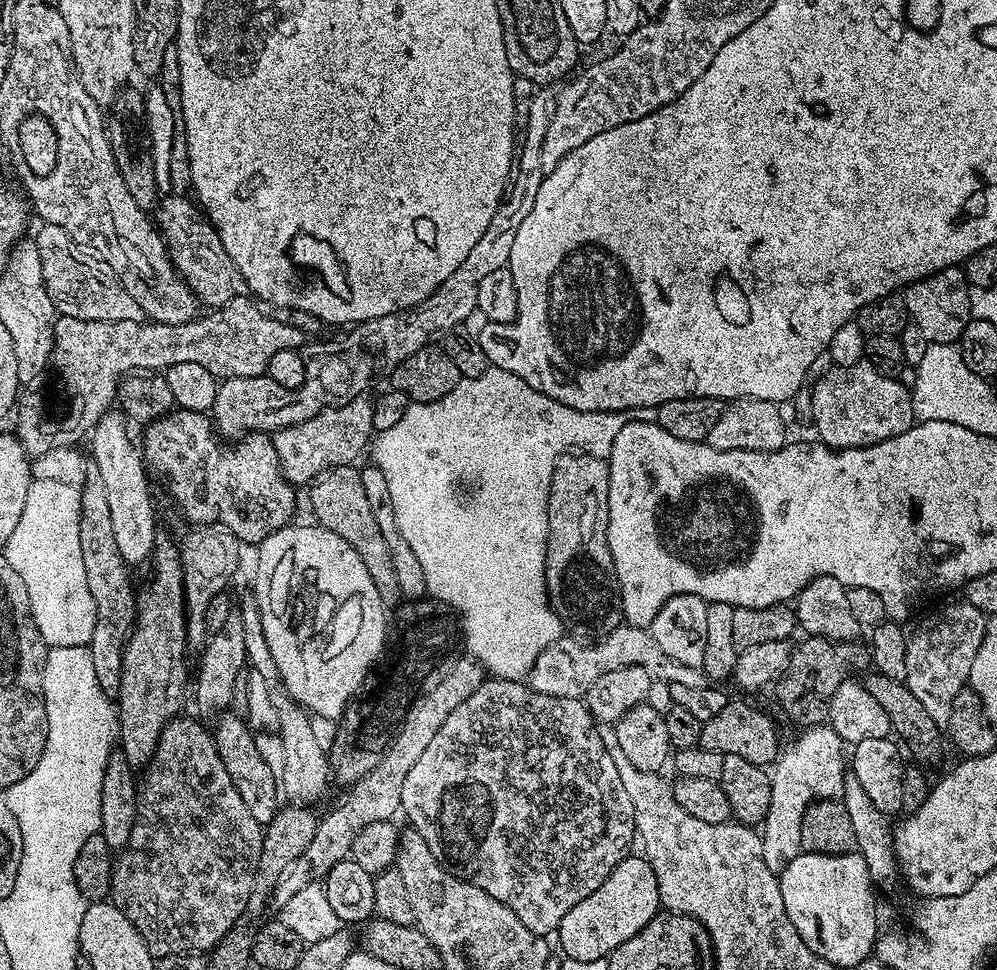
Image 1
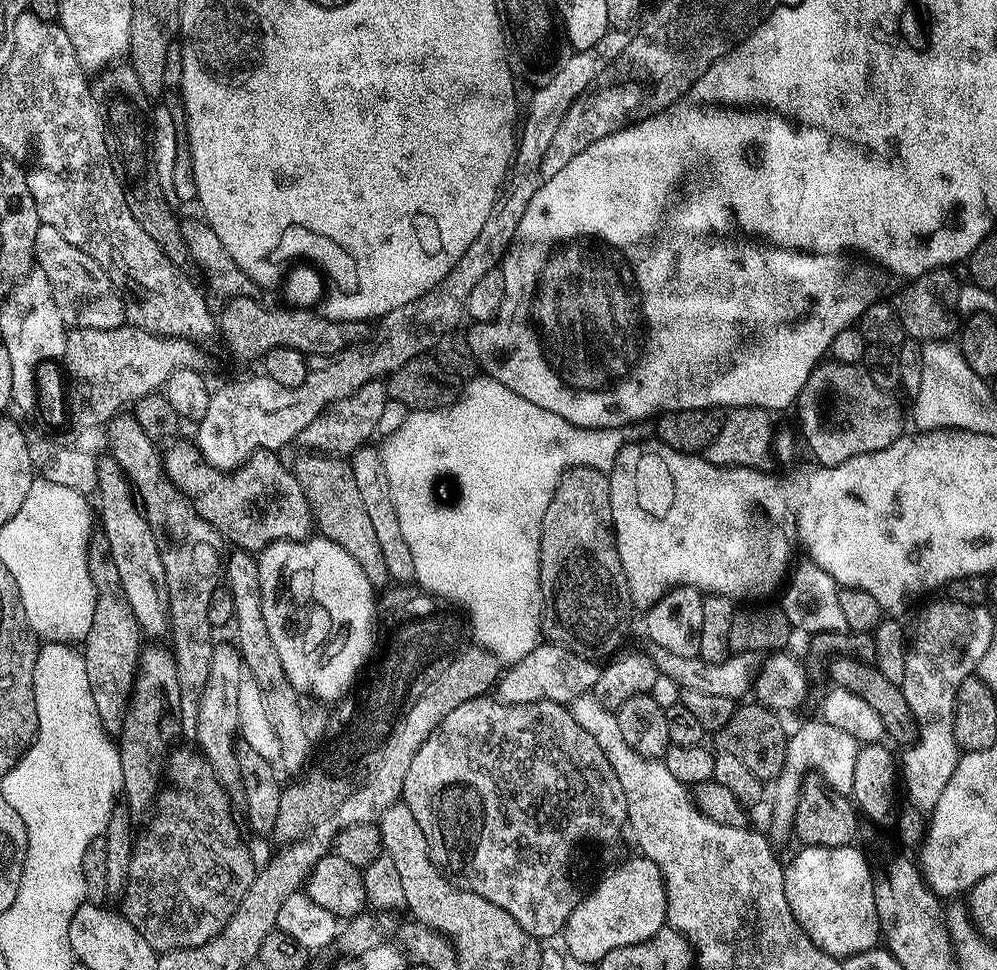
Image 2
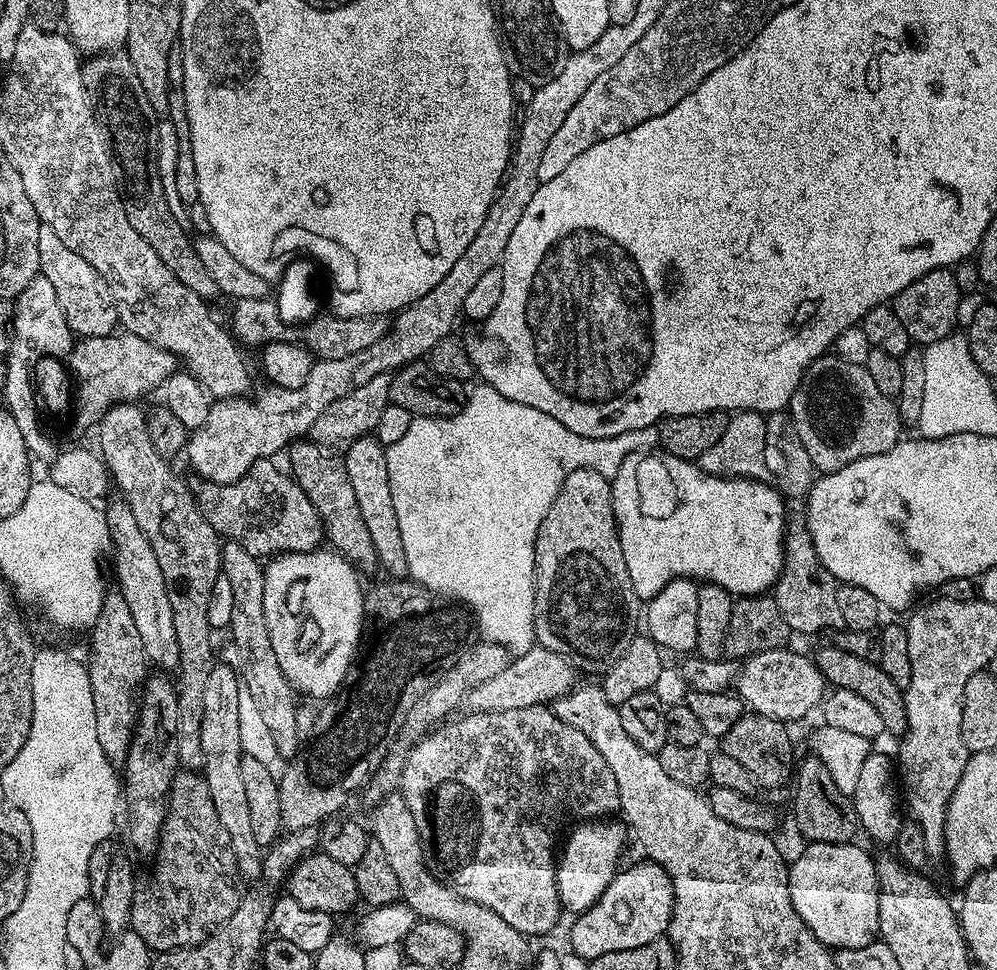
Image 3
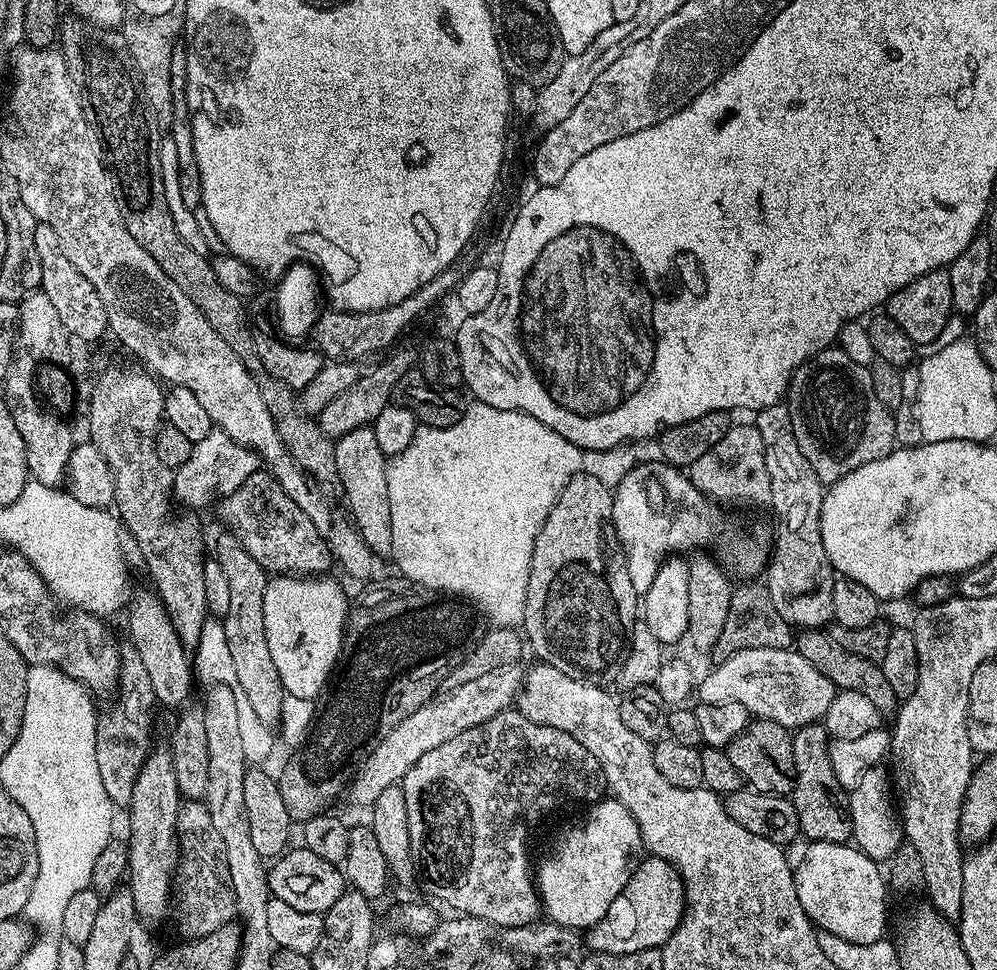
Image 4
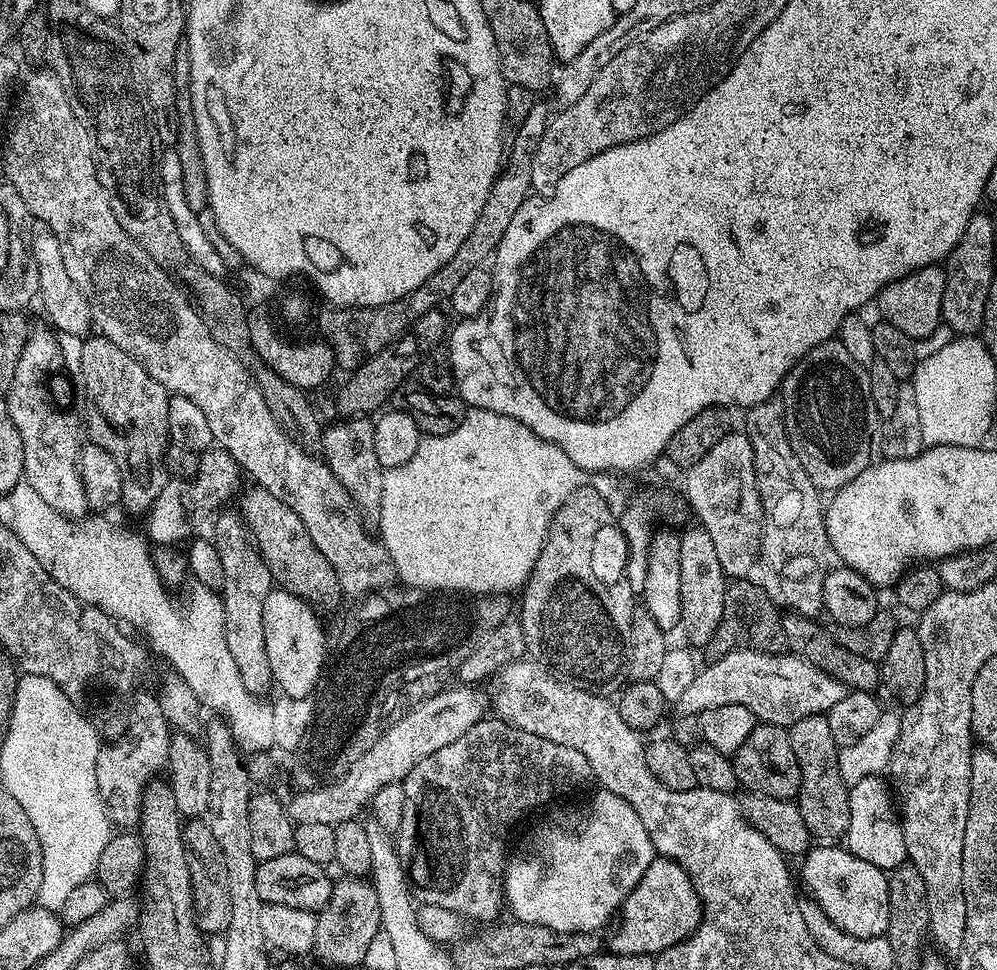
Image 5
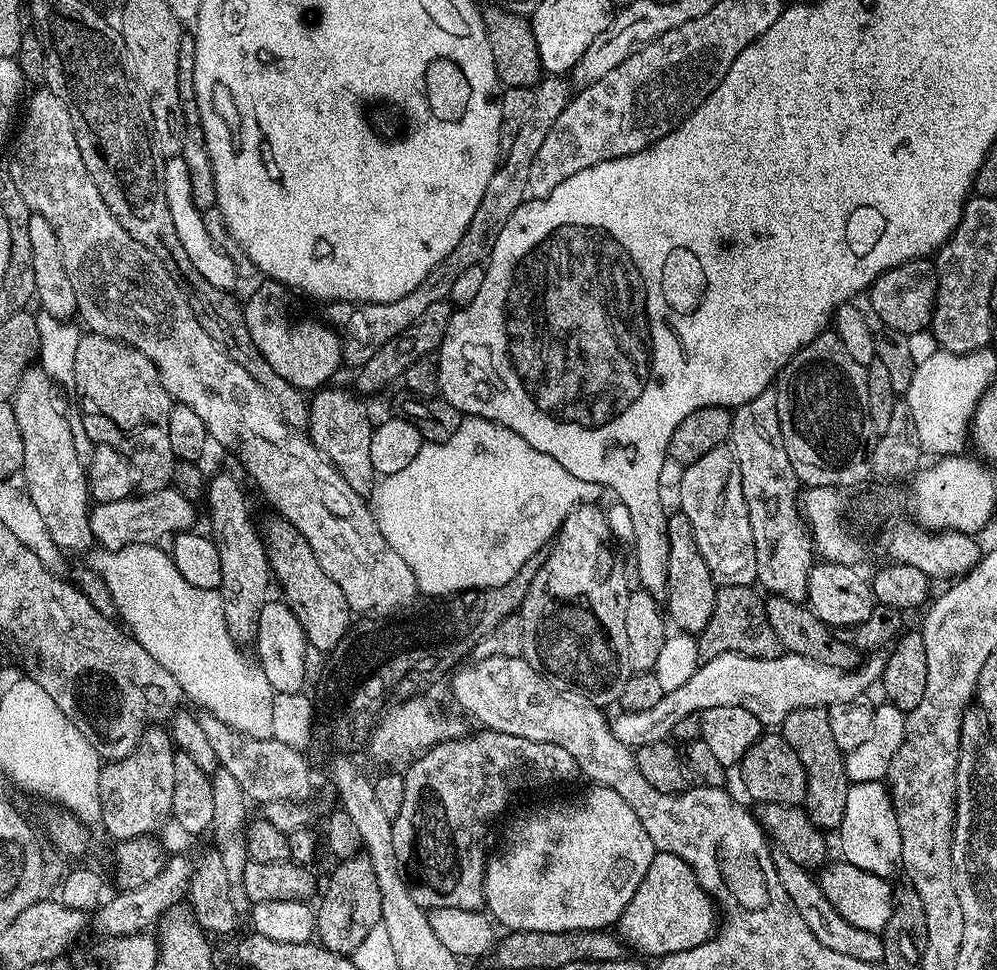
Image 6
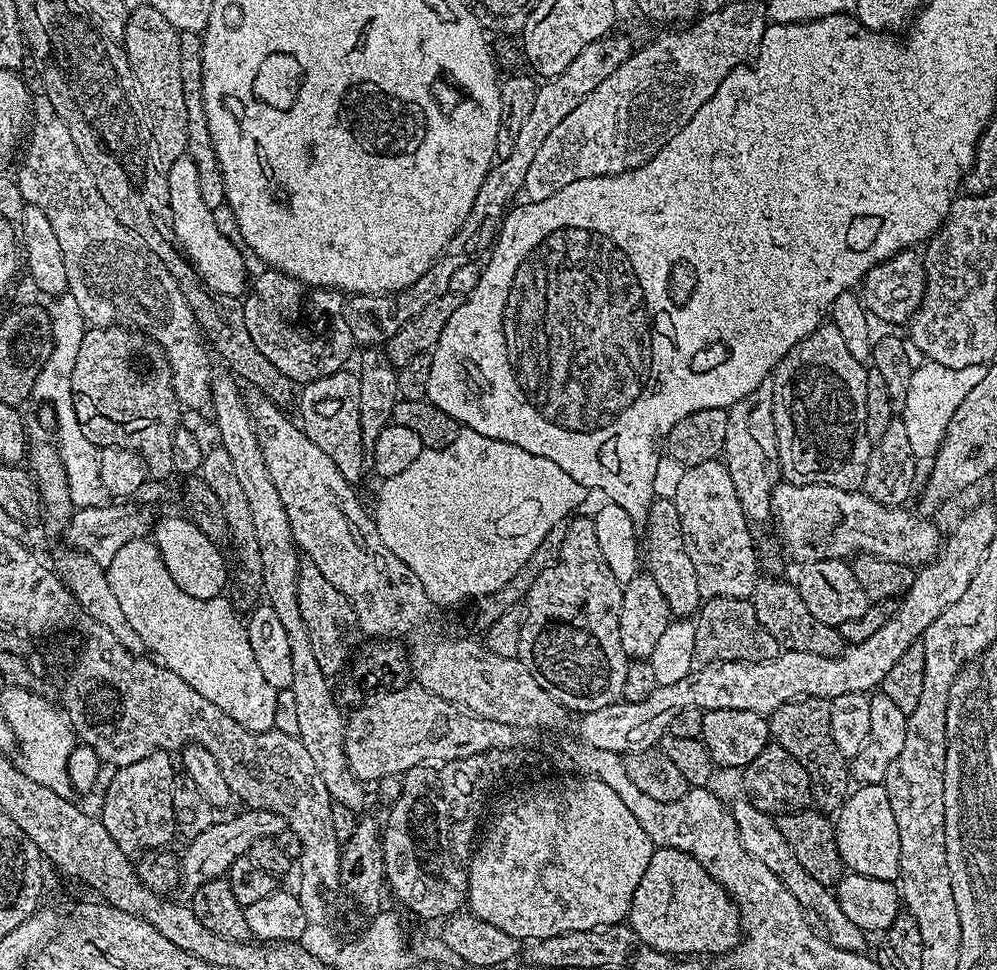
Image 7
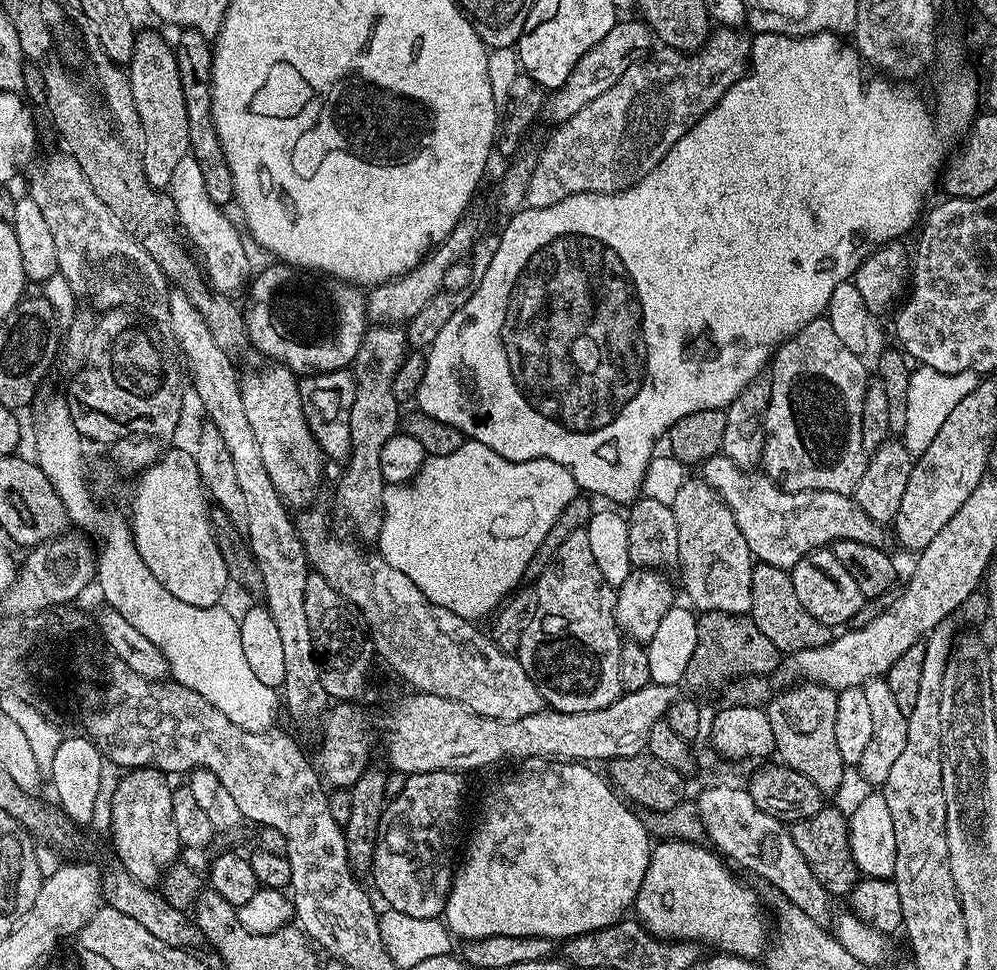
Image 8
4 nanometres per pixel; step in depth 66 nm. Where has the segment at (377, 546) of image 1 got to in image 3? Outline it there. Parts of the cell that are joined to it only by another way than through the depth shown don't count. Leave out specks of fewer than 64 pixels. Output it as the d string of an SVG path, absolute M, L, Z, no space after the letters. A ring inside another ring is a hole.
M308 438L289 444L286 455L292 463L292 479L306 494L306 498L310 498L318 514L320 525L324 528L325 541L361 573L377 571L380 559L374 548L374 538L370 538L370 530L362 520L362 510L358 510L358 497L354 494L354 485L350 482L350 474L343 459L335 451Z

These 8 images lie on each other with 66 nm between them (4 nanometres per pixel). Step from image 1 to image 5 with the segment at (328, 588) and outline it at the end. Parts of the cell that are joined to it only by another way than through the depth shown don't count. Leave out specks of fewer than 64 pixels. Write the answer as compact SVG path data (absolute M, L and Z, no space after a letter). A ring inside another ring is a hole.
M281 587L273 590L266 598L266 606L262 606L262 630L266 630L266 654L270 658L272 679L275 687L280 687L279 691L290 698L311 697L326 667L324 624L319 618L317 609L307 600Z

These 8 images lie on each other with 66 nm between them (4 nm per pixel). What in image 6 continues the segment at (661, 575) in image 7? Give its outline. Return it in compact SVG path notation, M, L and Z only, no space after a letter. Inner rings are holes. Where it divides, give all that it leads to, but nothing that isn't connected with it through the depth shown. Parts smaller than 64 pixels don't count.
M676 510L673 512L674 514L671 513L668 516L668 587L666 589L666 612L670 617L671 623L673 620L676 623L675 627L679 631L698 634L706 626L706 622L710 622L710 614L714 614L714 598L716 597L718 585L712 581L710 570L706 566L706 562L694 542L694 530L692 529L690 518L686 518L686 514L682 511Z

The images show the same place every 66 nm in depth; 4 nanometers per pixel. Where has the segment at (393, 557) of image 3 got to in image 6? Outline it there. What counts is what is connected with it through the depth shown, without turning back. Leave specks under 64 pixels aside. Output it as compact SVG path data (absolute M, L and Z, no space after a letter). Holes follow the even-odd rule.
M325 386L311 397L308 405L308 426L306 435L312 444L346 478L350 490L368 498L373 495L378 475L370 462L370 440L374 420L368 417L368 408L359 400L355 391Z

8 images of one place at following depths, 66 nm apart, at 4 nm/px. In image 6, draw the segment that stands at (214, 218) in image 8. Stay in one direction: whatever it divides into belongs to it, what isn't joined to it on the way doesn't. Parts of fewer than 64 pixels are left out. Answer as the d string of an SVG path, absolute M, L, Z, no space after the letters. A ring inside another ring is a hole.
M180 156L167 157L160 173L163 193L166 194L167 206L170 208L174 230L177 231L182 250L186 251L186 256L190 258L190 262L206 282L224 291L233 291L234 286L239 285L240 282L237 267L230 261L230 257L223 254L222 250L218 250L218 246L207 233L204 215L194 206L194 200L191 197L190 170L187 169L186 162L183 162Z

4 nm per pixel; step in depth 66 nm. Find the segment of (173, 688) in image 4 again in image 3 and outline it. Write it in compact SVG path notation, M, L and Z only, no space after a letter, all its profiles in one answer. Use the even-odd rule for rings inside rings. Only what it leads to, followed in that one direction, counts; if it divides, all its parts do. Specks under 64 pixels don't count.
M122 498L109 499L107 501L108 508L103 509L104 517L108 523L108 539L110 541L110 557L116 563L116 580L118 583L118 590L122 594L122 598L126 602L126 606L130 606L130 615L134 617L134 623L138 625L138 634L142 637L142 646L144 647L144 655L153 665L156 664L157 669L168 670L164 668L172 668L172 670L179 669L180 659L178 658L178 638L174 635L174 610L170 610L170 597L166 595L166 578L162 578L162 569L158 567L158 558L154 555L154 546L150 546L150 538L146 538L146 534L142 534L142 526L138 526L138 522L134 519L134 510L130 510L130 506Z

